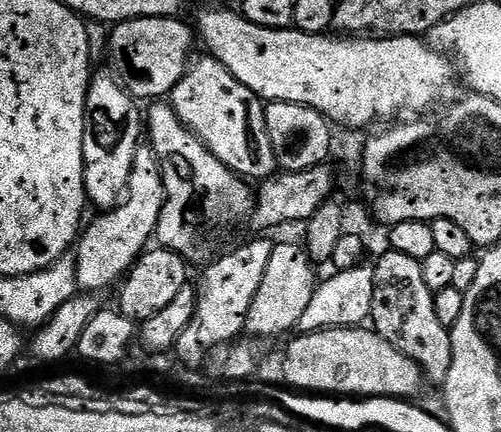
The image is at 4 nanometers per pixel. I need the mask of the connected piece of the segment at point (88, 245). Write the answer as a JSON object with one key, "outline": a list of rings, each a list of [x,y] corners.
{"outline":[[[141,145],[133,157],[125,198],[118,207],[96,214],[96,219],[82,228],[77,240],[73,254],[77,281],[84,292],[103,293],[106,287],[114,288],[126,276],[136,259],[148,250],[150,243],[147,242],[152,242],[163,201],[163,178],[159,162],[150,146]]]}

